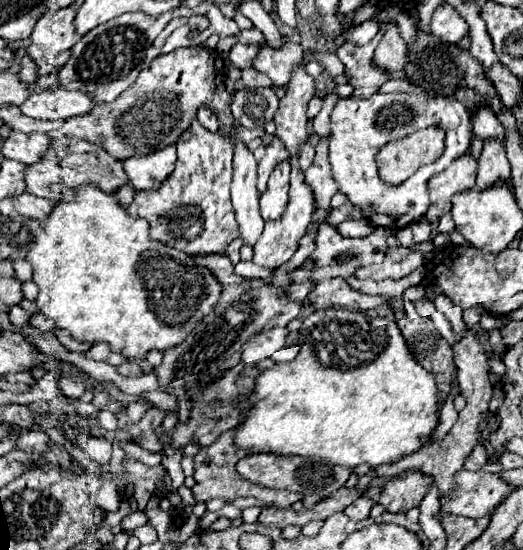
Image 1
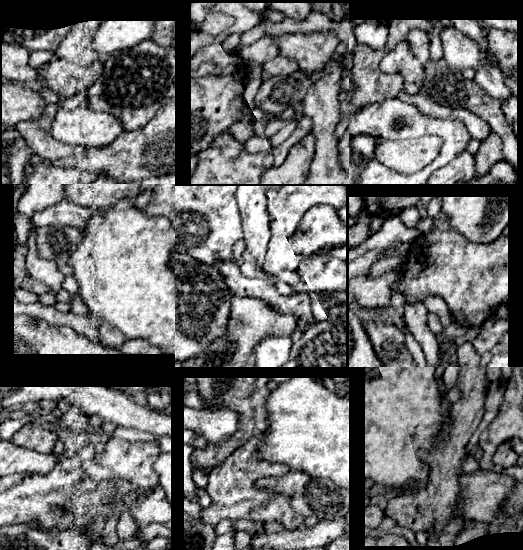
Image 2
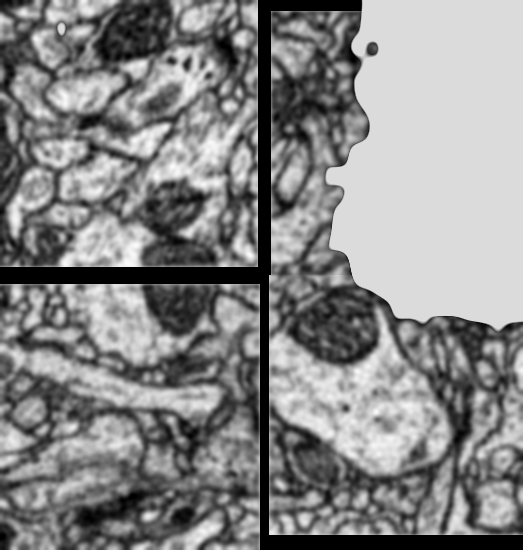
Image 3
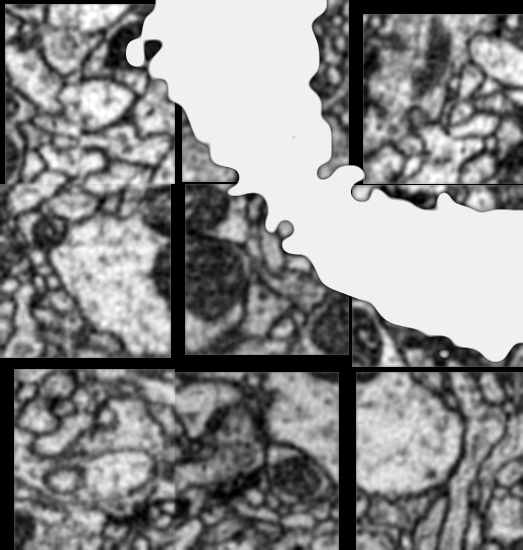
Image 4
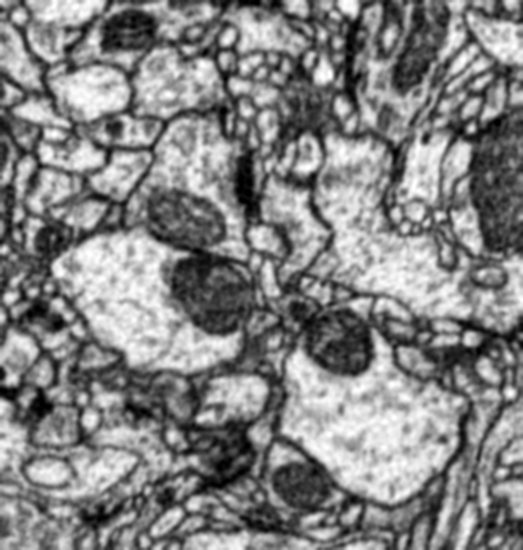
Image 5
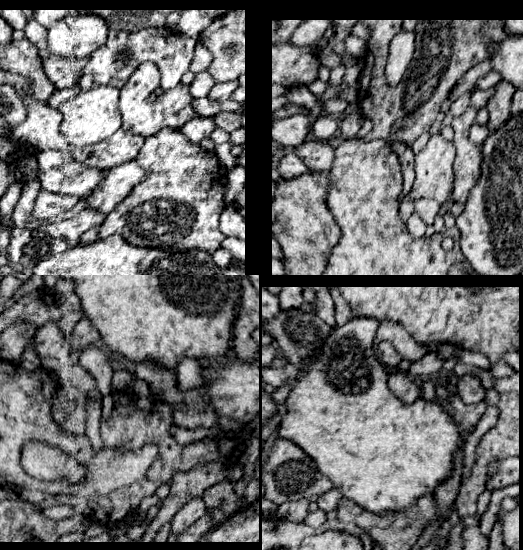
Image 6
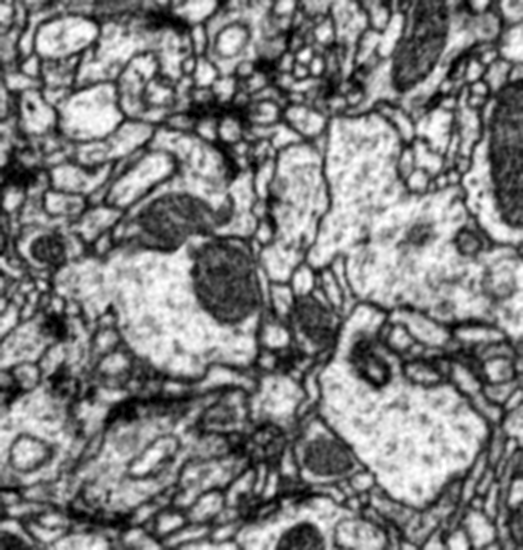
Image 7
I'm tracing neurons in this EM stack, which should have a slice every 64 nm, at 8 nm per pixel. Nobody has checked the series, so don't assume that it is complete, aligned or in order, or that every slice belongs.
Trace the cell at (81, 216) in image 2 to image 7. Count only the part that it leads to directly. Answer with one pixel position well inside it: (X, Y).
(95, 222)

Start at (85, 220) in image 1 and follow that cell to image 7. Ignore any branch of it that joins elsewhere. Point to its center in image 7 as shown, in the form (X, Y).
(184, 298)

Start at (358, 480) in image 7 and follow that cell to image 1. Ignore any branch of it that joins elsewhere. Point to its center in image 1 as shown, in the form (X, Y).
(360, 509)

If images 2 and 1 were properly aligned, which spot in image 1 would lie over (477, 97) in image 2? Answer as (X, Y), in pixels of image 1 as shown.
(473, 73)

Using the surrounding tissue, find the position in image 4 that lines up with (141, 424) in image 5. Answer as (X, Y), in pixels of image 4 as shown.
(160, 429)

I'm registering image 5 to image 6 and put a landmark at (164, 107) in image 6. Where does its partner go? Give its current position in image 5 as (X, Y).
(183, 84)

